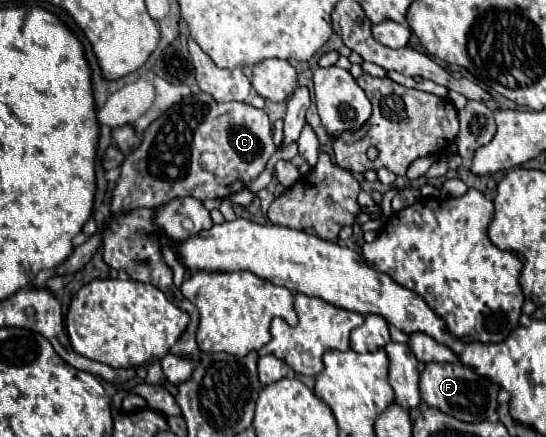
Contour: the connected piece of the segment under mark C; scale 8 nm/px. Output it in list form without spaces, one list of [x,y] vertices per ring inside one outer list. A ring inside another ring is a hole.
[[[207,93],[189,95],[179,101],[171,109],[167,109],[161,117],[157,117],[141,135],[141,145],[133,149],[123,165],[121,179],[113,191],[111,213],[123,213],[135,207],[161,207],[179,197],[195,197],[195,199],[223,199],[241,189],[245,189],[267,165],[269,157],[277,151],[271,133],[271,121],[263,109],[255,109],[253,105],[241,101],[215,103],[215,99]],[[199,155],[213,155],[215,167],[207,169],[201,165]]]

